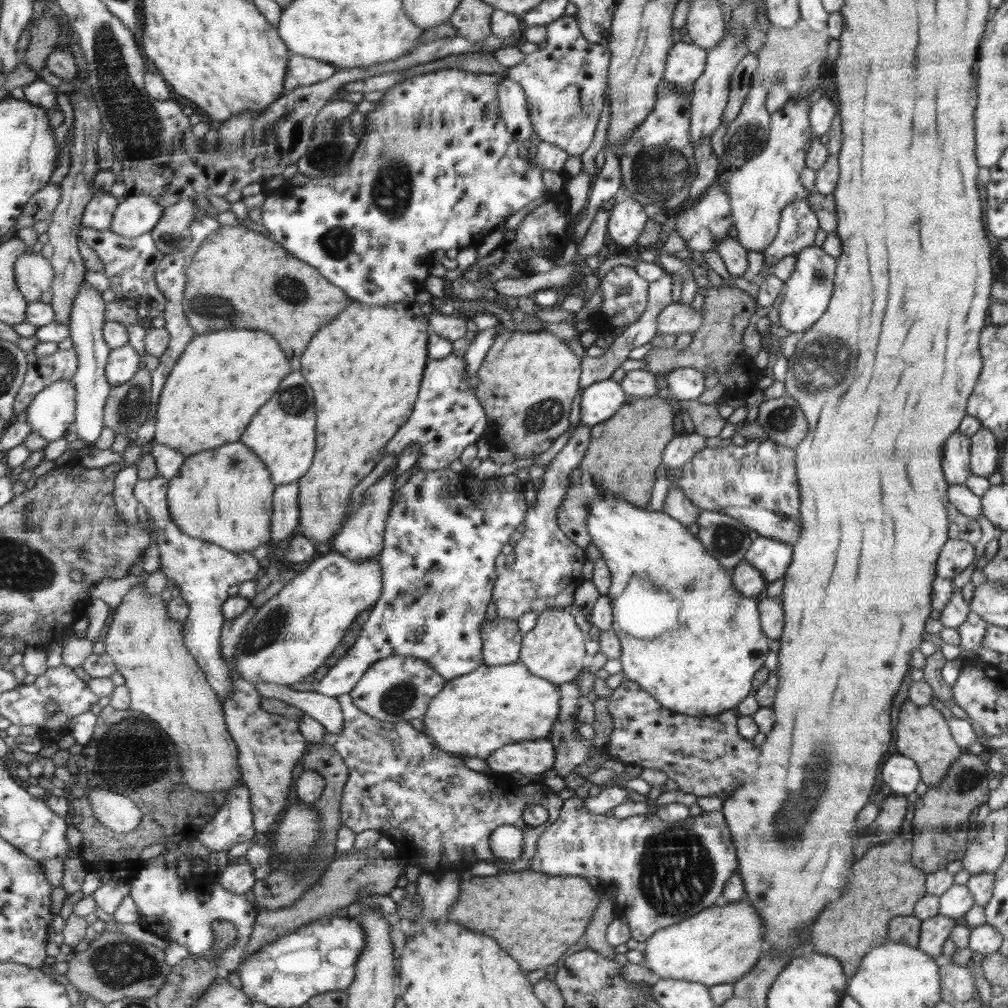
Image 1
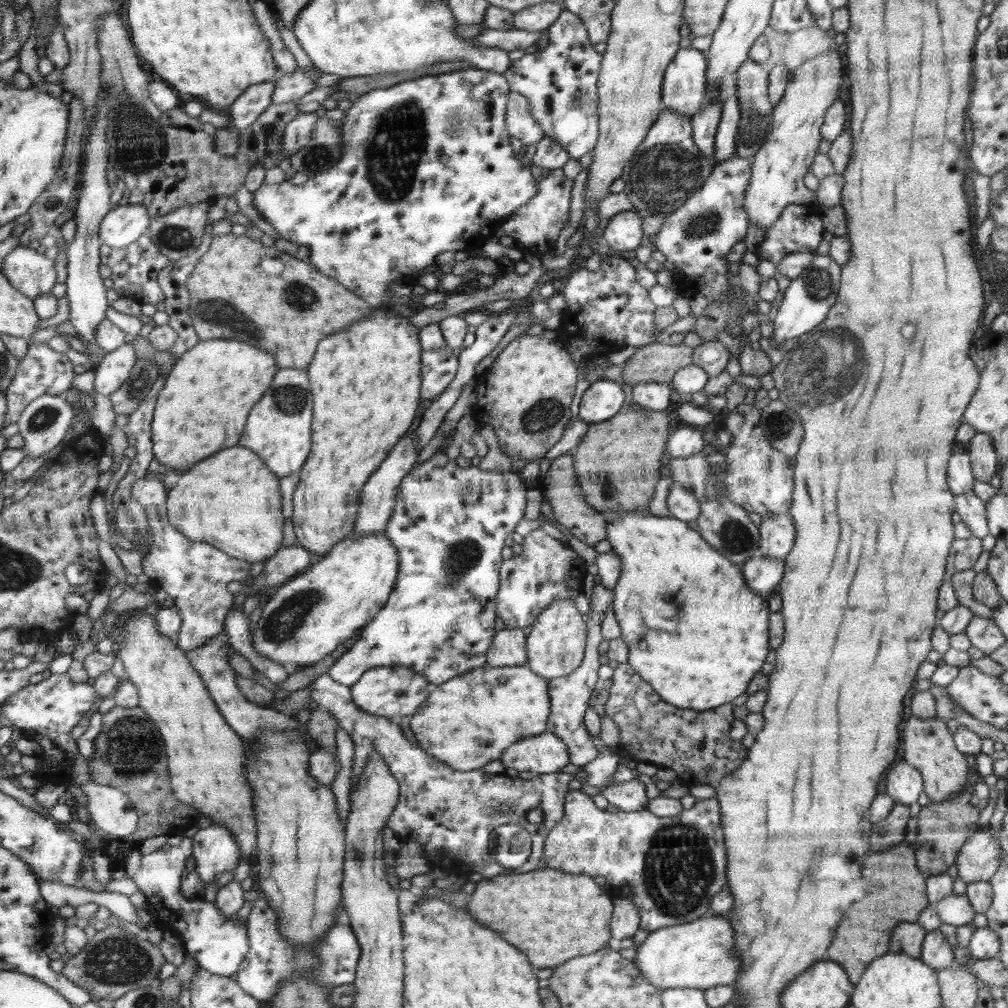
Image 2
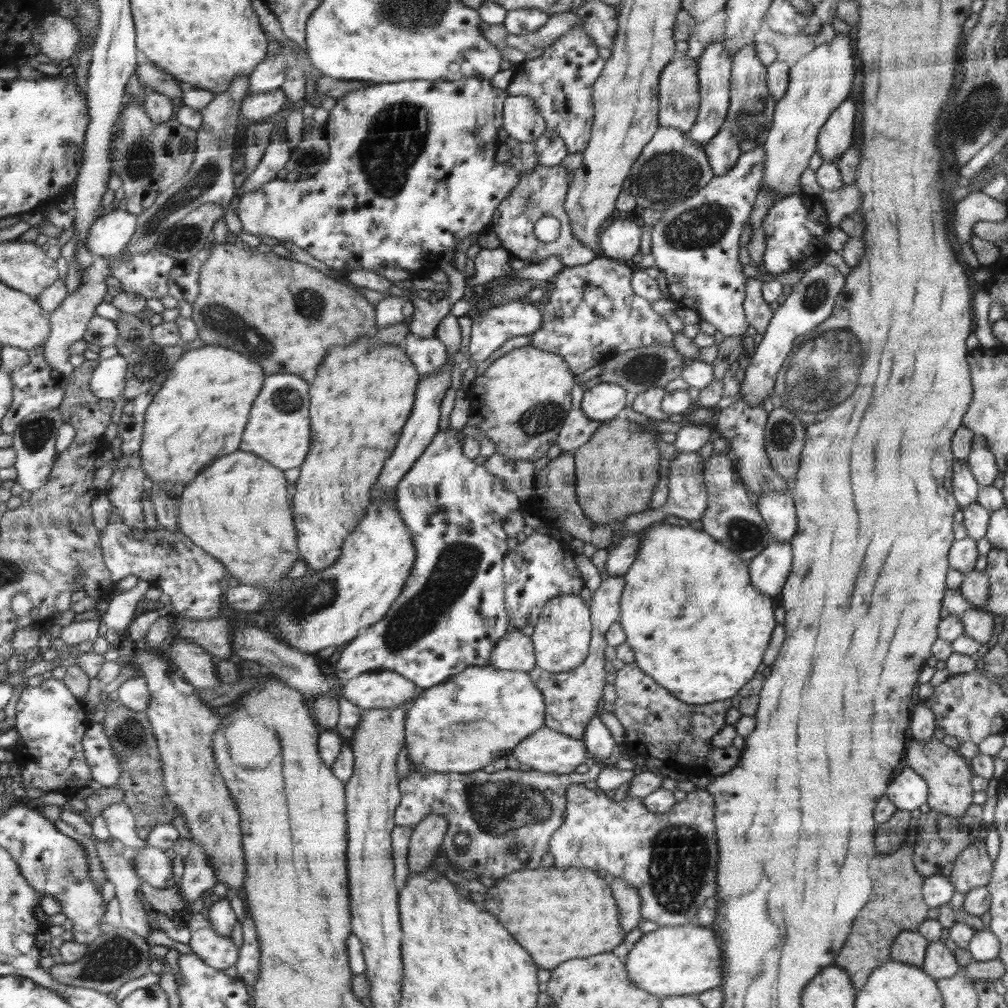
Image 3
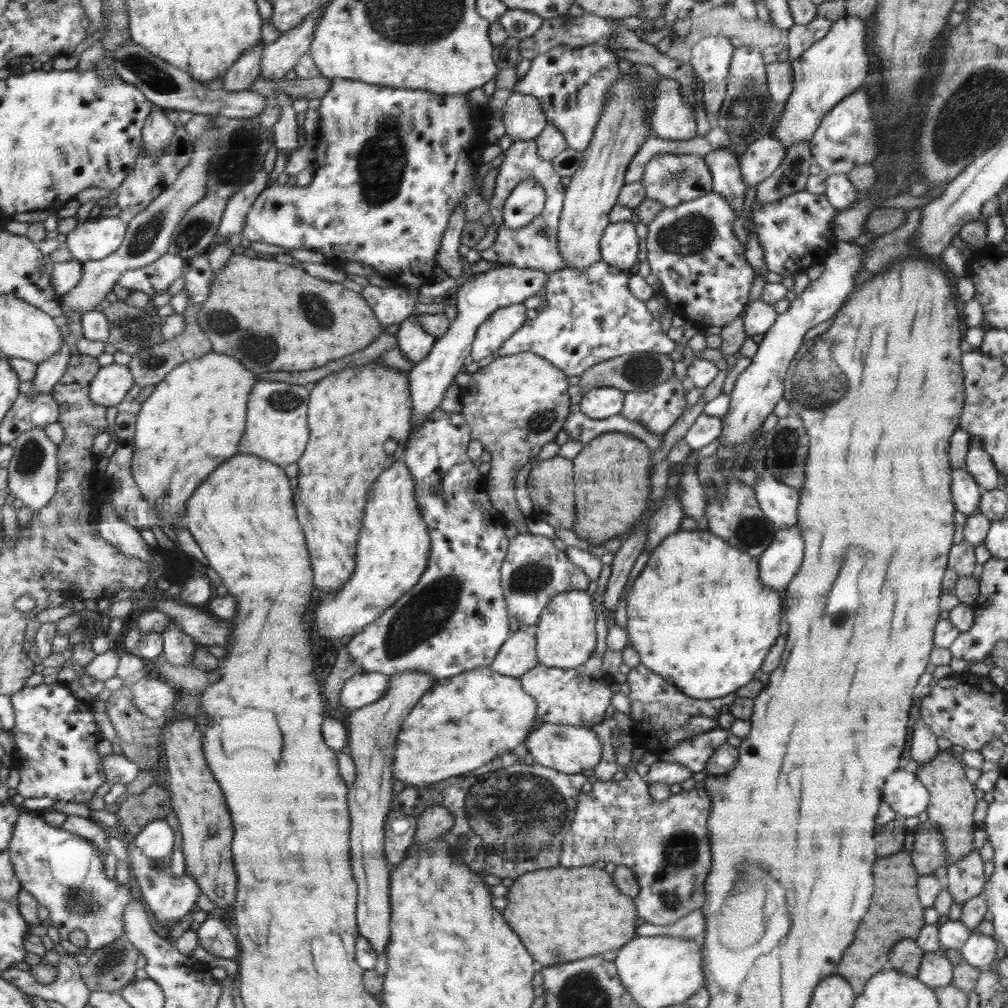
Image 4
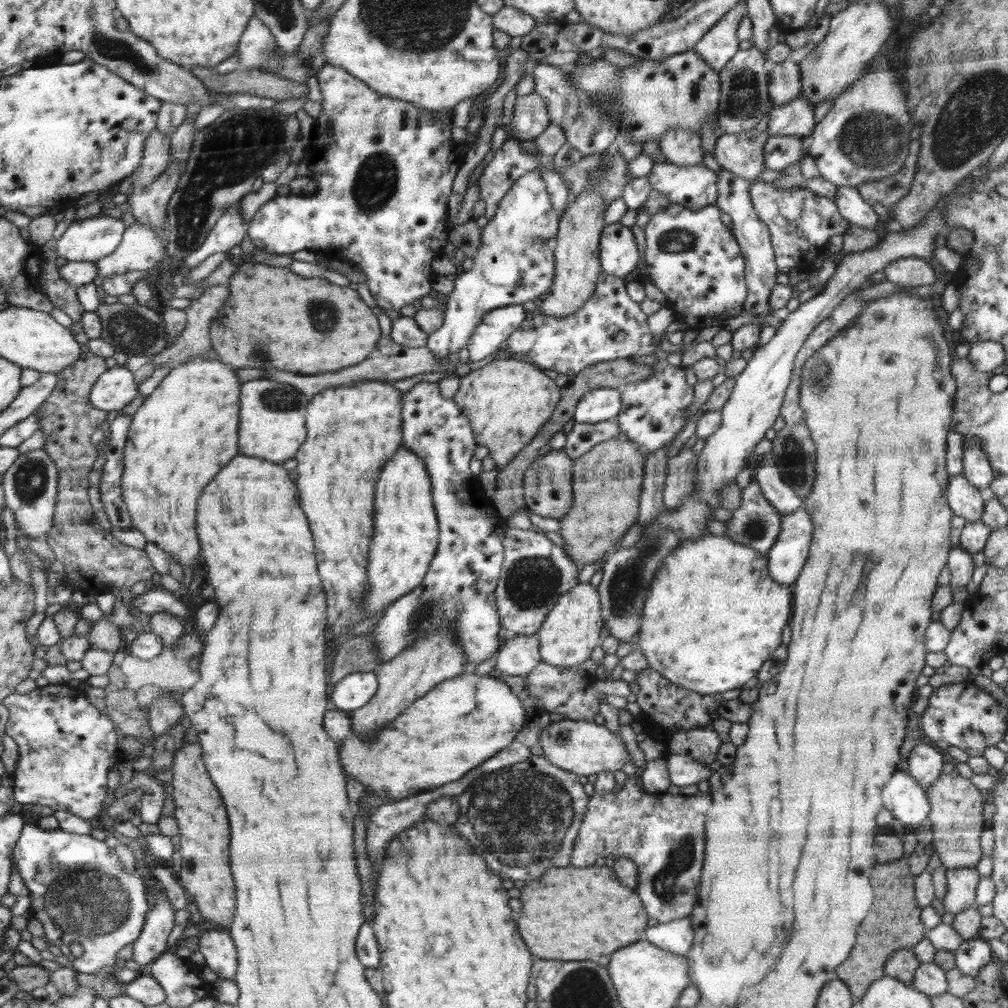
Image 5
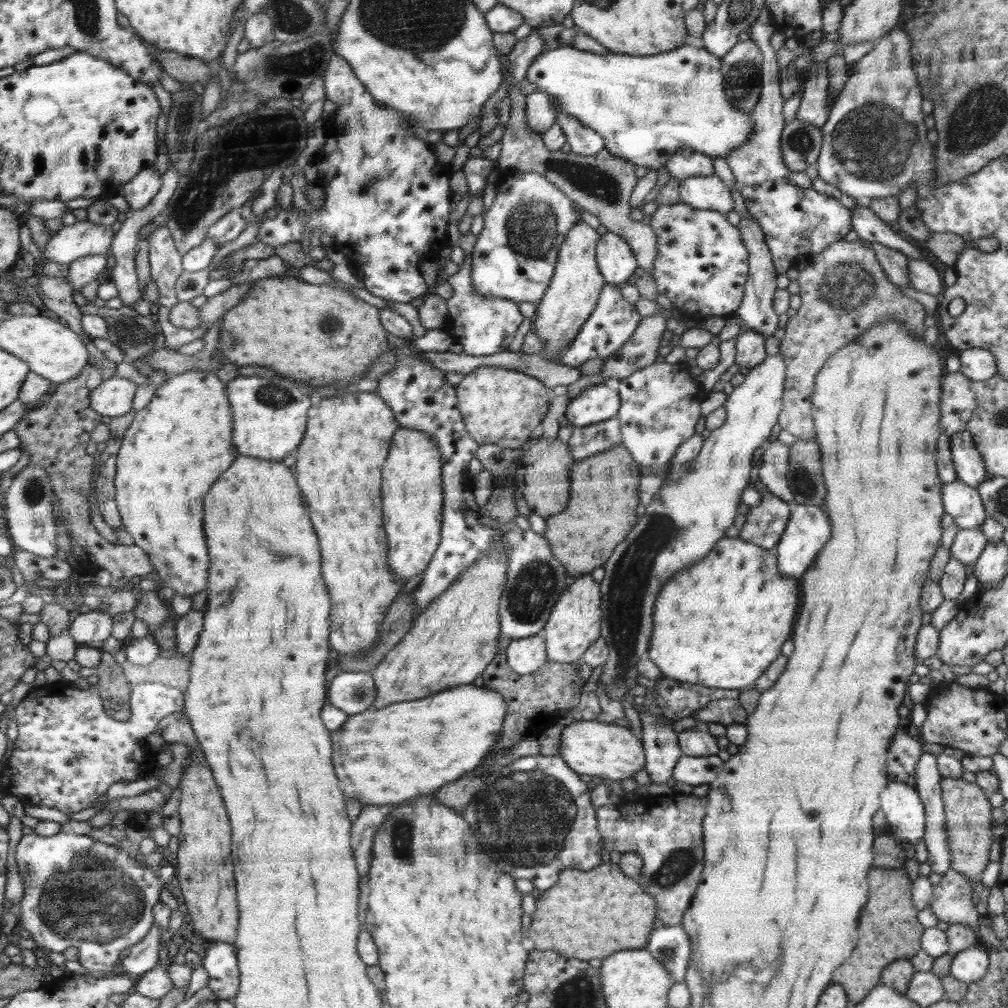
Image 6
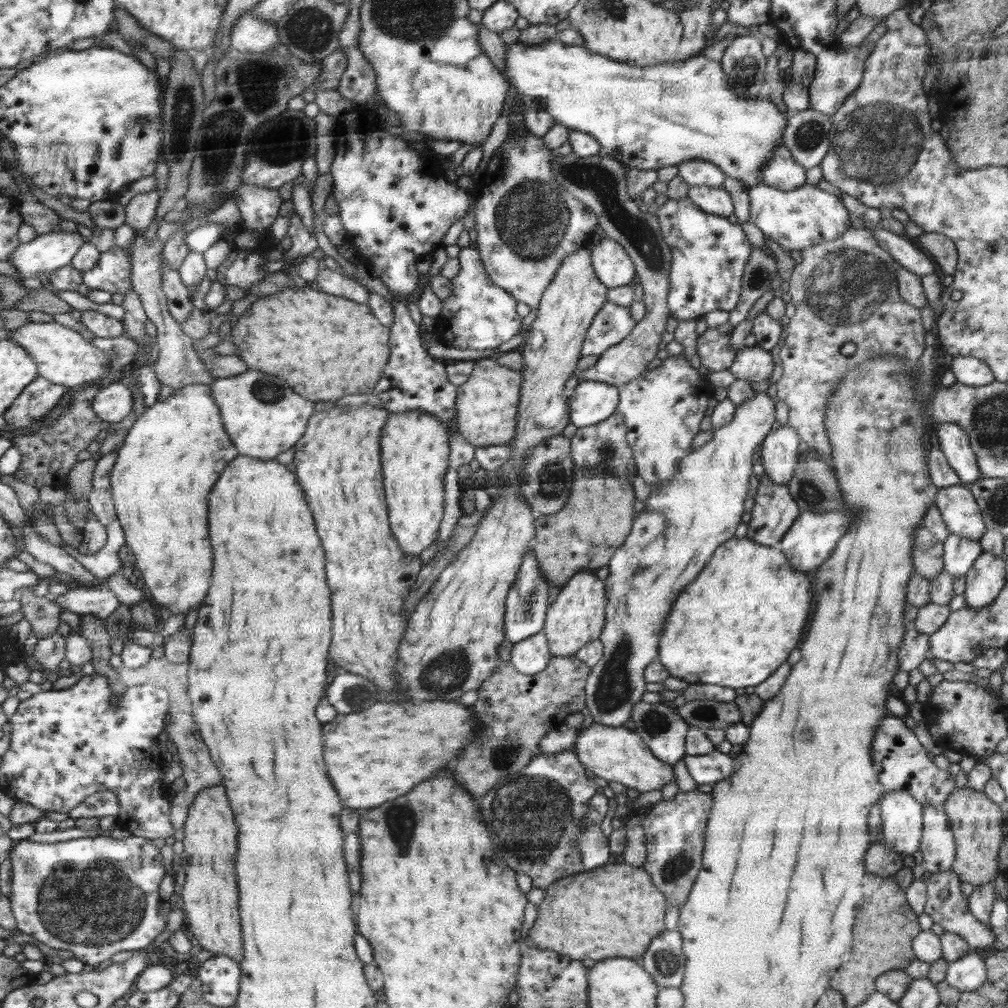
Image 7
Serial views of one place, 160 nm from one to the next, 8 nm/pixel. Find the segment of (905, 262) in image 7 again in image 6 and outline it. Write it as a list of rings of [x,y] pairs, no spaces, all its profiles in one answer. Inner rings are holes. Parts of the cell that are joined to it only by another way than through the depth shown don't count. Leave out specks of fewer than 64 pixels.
[[[858,206],[853,209],[852,214],[853,227],[860,239],[879,242],[888,248],[899,250],[908,259],[922,259],[922,253],[917,246],[890,229],[890,225],[876,216],[876,213],[869,207]]]

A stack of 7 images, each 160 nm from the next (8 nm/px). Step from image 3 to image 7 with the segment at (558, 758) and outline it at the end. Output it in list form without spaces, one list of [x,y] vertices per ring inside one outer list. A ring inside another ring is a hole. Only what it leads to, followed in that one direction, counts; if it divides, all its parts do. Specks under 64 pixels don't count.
[[[592,724],[584,730],[580,729],[572,750],[576,752],[576,757],[583,766],[592,770],[596,776],[606,779],[607,782],[618,782],[639,792],[661,790],[669,782],[675,781],[673,766],[664,764],[662,760],[653,755],[636,731],[623,726]]]

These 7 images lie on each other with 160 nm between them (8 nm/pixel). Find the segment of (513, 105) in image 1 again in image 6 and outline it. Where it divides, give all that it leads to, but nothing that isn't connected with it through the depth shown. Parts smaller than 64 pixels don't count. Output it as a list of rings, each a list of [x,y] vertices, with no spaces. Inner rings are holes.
[[[539,89],[525,97],[528,126],[537,133],[546,132],[557,119],[552,97]]]

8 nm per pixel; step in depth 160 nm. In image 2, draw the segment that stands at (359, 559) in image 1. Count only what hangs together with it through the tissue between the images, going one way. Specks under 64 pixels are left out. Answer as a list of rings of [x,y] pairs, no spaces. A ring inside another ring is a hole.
[[[414,432],[399,440],[395,448],[391,450],[390,456],[379,466],[380,470],[376,470],[374,478],[371,477],[364,485],[362,505],[357,514],[355,530],[352,530],[351,536],[380,534],[386,530],[388,521],[391,520],[394,513],[395,502],[398,500],[399,486],[402,484],[403,478],[414,468],[418,454],[417,438]]]

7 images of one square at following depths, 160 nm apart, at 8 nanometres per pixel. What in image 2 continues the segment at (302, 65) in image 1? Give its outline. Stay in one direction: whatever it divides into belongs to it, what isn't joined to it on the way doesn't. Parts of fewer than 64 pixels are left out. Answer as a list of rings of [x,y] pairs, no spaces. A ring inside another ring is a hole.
[[[299,67],[295,68],[292,74],[283,76],[279,81],[275,81],[275,89],[272,93],[272,100],[274,104],[282,102],[290,102],[291,100],[299,100],[307,92],[316,88],[316,80],[318,80],[318,73],[304,73]]]

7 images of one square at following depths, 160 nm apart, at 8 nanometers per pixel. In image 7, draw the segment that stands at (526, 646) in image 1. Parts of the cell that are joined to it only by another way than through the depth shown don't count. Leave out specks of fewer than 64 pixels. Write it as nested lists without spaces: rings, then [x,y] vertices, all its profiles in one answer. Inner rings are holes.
[[[593,572],[576,573],[561,587],[556,600],[549,606],[542,630],[547,635],[552,656],[572,656],[598,639],[605,625],[606,603],[605,582],[598,580]]]

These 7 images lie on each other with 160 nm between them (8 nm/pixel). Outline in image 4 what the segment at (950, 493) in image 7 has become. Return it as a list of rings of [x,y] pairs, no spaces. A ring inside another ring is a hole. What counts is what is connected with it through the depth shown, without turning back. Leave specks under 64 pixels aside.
[[[966,469],[951,472],[951,495],[956,511],[967,515],[978,512],[982,490]]]

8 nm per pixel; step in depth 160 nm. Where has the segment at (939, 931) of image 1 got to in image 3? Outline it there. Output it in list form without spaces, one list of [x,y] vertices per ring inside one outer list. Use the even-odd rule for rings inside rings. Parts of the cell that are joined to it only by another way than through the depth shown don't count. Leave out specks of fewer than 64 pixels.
[[[944,938],[930,942],[926,949],[925,959],[920,967],[936,980],[950,978],[960,970],[953,953],[954,947]]]

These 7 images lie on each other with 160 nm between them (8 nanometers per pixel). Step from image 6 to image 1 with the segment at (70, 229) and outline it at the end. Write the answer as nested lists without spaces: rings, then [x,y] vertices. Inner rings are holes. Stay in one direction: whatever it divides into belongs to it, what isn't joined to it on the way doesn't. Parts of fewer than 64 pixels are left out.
[[[136,194],[118,203],[109,229],[126,238],[150,233],[163,216],[160,206],[150,194]]]

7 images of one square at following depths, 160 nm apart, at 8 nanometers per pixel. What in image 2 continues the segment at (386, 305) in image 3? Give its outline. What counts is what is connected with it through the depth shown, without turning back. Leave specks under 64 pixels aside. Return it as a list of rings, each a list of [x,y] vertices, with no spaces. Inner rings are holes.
[[[468,68],[439,75],[419,76],[391,87],[371,90],[366,95],[360,95],[358,100],[352,103],[351,108],[345,112],[346,116],[341,120],[339,126],[341,128],[341,159],[332,168],[315,174],[301,185],[294,185],[286,180],[282,183],[262,183],[261,187],[253,193],[253,205],[256,206],[258,214],[265,218],[266,222],[270,222],[282,238],[308,248],[309,263],[320,271],[320,274],[332,277],[334,282],[352,291],[352,294],[358,295],[374,308],[386,309],[386,303],[396,296],[388,292],[388,284],[392,284],[392,280],[404,278],[402,283],[398,284],[405,286],[418,284],[418,282],[410,283],[408,280],[412,280],[412,274],[422,276],[423,271],[428,269],[430,264],[434,265],[434,260],[440,252],[447,250],[473,252],[480,249],[495,234],[498,222],[502,218],[514,213],[520,205],[530,201],[539,192],[536,190],[536,180],[530,174],[530,168],[524,168],[522,162],[514,158],[514,151],[509,141],[510,132],[506,125],[508,96],[510,96],[510,84],[504,73],[498,74],[492,70]]]

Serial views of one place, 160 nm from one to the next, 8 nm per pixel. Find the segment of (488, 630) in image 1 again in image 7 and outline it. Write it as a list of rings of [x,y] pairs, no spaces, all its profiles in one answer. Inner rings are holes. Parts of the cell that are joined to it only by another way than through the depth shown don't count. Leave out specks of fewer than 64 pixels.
[[[543,631],[513,643],[510,654],[515,669],[527,675],[542,673],[553,657]]]

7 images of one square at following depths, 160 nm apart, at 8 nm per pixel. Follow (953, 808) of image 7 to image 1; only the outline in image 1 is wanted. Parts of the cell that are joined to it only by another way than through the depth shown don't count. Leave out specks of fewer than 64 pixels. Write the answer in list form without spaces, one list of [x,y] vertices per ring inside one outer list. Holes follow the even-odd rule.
[[[906,699],[896,724],[896,753],[912,758],[919,766],[921,780],[928,788],[940,786],[950,767],[956,763],[956,758],[964,752],[958,747],[950,733],[947,720],[933,706],[916,706]]]

